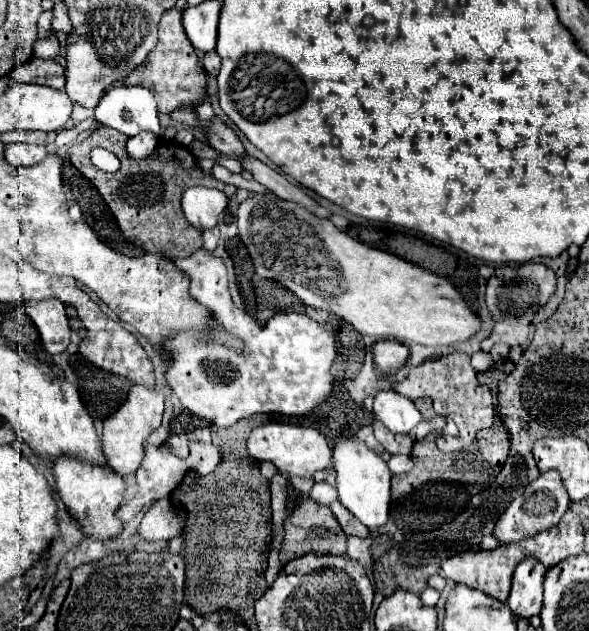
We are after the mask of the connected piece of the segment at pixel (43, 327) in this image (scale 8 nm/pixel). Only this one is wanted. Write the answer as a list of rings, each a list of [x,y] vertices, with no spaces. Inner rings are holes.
[[[42,300],[26,302],[24,308],[36,324],[46,352],[52,356],[62,354],[70,344],[70,326],[64,306],[56,300]]]

